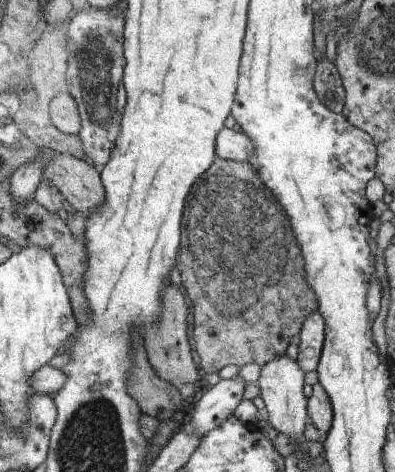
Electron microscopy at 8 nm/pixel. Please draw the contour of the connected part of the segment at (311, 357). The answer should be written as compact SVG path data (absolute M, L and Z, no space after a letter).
M313 312L305 320L300 333L300 345L298 346L297 362L303 372L310 373L317 370L319 358L322 358L326 340L326 323L323 314Z

